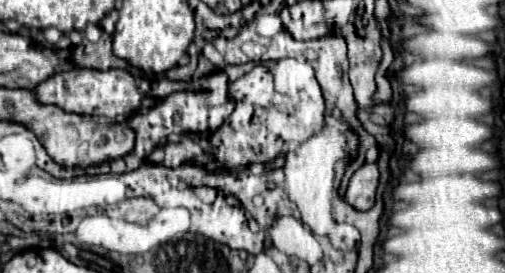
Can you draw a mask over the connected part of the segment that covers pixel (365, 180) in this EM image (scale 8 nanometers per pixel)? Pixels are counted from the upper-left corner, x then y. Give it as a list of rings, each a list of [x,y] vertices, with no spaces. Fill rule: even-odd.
[[[363,164],[349,180],[345,202],[355,210],[367,210],[375,202],[375,190],[379,182],[377,164]]]

